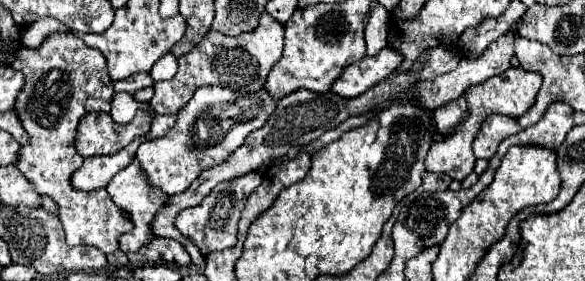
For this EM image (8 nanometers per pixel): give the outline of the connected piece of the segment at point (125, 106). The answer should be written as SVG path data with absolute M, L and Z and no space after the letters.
M125 92L114 93L110 115L116 123L129 123L139 109L147 109L149 113L153 113L149 109L149 103L138 102L132 95L127 95Z

